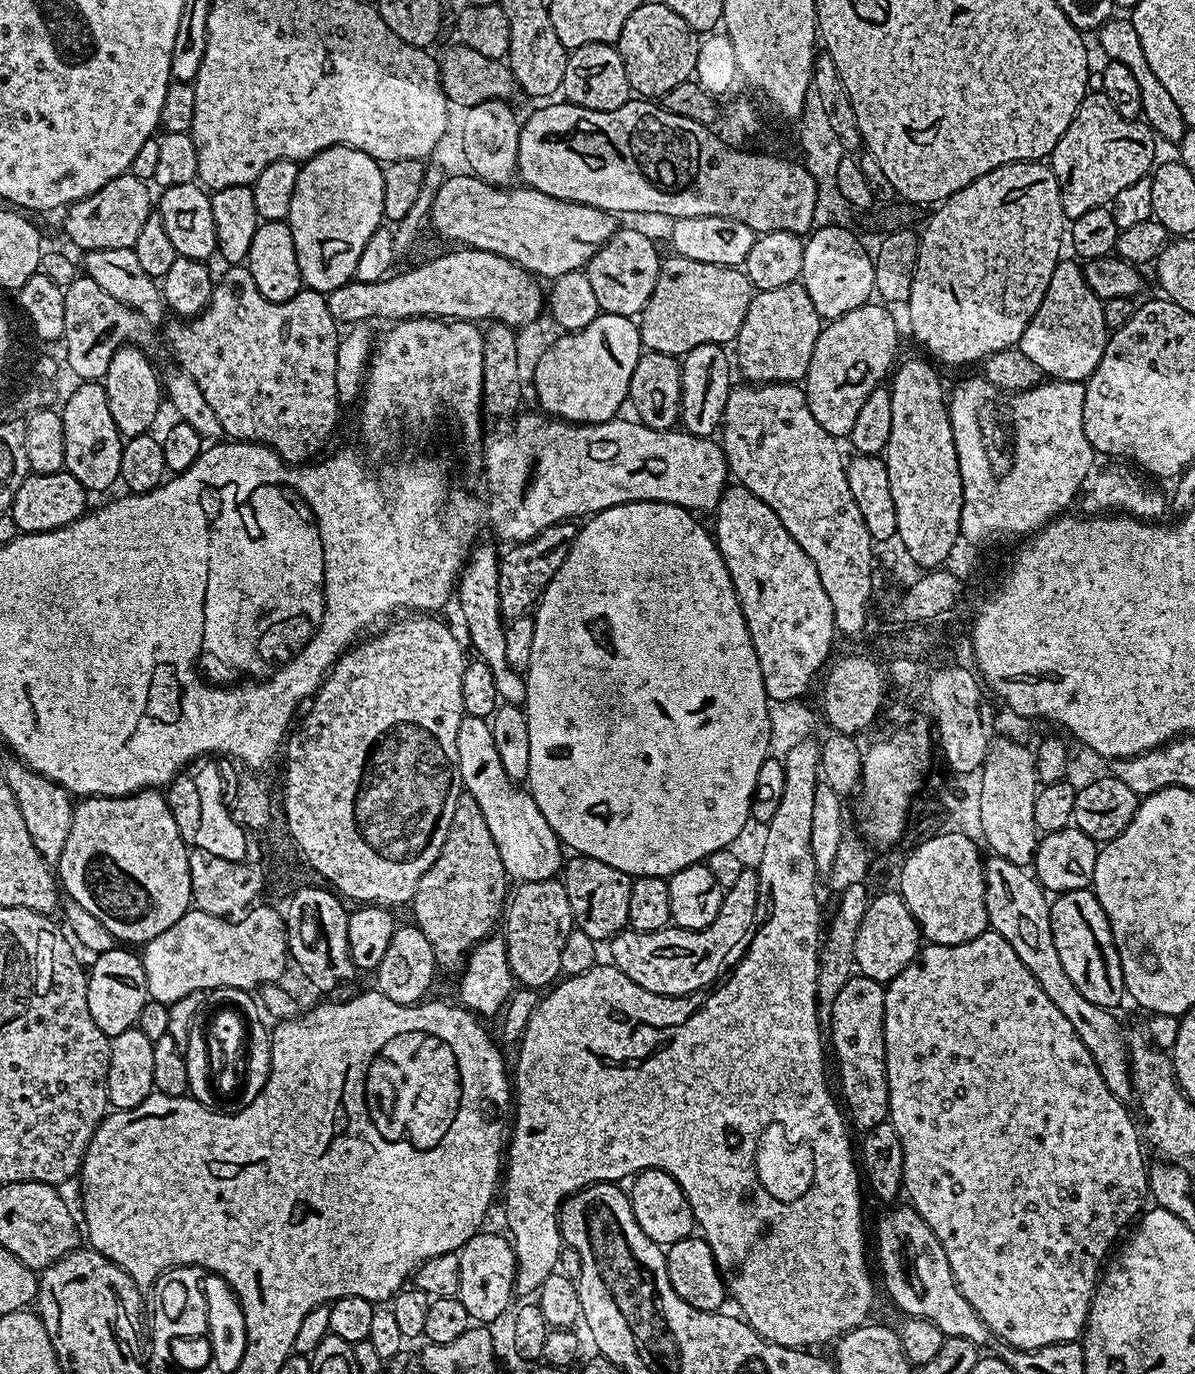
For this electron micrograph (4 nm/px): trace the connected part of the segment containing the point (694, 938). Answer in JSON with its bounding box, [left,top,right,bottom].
[610,866,761,998]

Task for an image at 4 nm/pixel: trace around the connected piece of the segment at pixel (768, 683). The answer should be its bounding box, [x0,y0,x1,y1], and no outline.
[714,483,837,700]

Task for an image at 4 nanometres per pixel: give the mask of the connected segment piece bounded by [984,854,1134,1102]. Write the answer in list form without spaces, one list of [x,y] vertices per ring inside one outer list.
[[[992,854],[984,862],[984,885],[986,886],[986,914],[988,927],[998,933],[1010,946],[1014,946],[1014,954],[1022,958],[1022,966],[1034,974],[1038,986],[1058,1010],[1074,1026],[1074,1034],[1082,1038],[1082,1046],[1090,1050],[1090,1058],[1094,1058],[1094,1066],[1098,1066],[1098,1074],[1102,1074],[1102,1082],[1119,1100],[1131,1101],[1134,1096],[1132,1087],[1132,1070],[1128,1058],[1129,1041],[1120,1033],[1120,1024],[1116,1021],[1115,1011],[1094,1006],[1070,977],[1062,970],[1062,962],[1058,958],[1058,950],[1054,946],[1054,934],[1050,926],[1050,896],[1036,876],[1023,864],[1015,864],[1006,858]]]

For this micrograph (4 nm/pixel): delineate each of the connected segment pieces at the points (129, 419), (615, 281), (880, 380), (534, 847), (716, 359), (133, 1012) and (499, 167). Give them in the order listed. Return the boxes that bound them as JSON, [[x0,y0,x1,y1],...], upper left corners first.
[[102,344,162,440],[586,227,662,317],[802,302,900,437],[456,715,566,882],[679,344,734,436],[86,946,149,1037],[460,100,521,186]]

